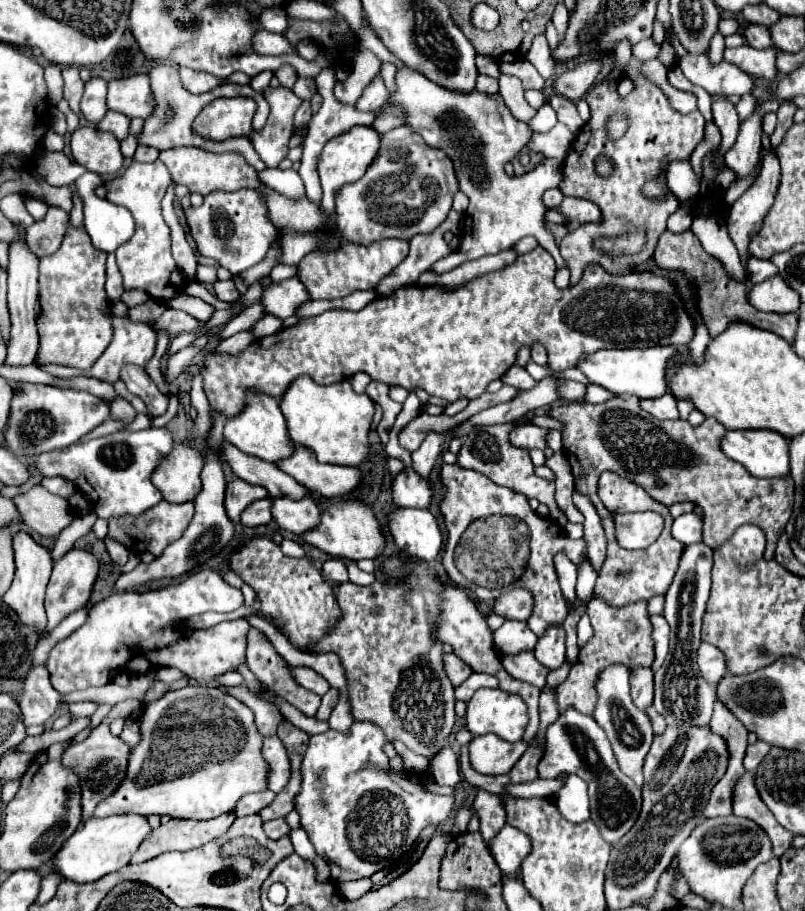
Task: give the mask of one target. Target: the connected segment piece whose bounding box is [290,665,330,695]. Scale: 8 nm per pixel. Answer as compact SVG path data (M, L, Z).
M290 665L290 673L296 679L296 683L300 683L302 687L306 687L306 689L318 693L318 695L324 695L330 689L328 681L310 667L292 667Z

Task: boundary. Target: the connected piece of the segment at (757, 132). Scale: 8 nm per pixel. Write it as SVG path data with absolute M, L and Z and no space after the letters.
M774 99L760 101L760 107L754 111L754 115L740 127L738 139L734 147L726 153L726 167L736 173L736 181L746 179L754 173L758 161L760 161L760 135L762 135L762 117L766 113L776 113L780 103Z

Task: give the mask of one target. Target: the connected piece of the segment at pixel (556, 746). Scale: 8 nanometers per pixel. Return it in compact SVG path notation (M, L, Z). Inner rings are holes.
M566 711L548 727L546 733L546 753L538 763L538 773L544 779L556 779L560 773L574 773L588 783L590 813L592 821L598 827L600 835L610 843L618 843L630 827L636 823L642 797L640 787L620 771L618 761L614 759L612 747L602 731L602 727L588 715L578 711Z

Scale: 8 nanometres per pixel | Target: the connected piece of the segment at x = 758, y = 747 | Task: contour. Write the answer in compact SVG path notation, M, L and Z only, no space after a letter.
M756 741L754 745L748 745L746 757L744 757L744 769L746 771L754 771L768 751L770 751L770 745L762 743L762 741Z

